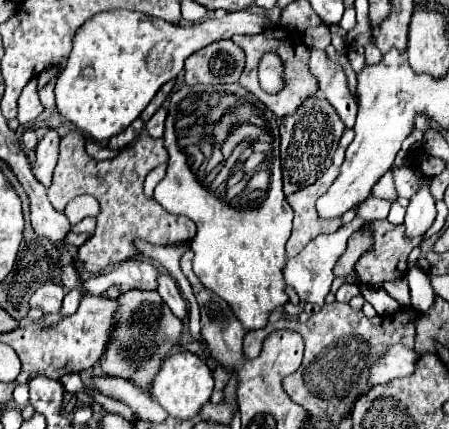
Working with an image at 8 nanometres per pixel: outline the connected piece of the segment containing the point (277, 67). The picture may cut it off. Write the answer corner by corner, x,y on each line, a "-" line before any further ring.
271,53
263,55
261,65
259,65
259,83
261,83
261,87
263,87
267,93
279,91
279,89
283,87
281,73
283,73
281,61
275,59
275,55
271,55

